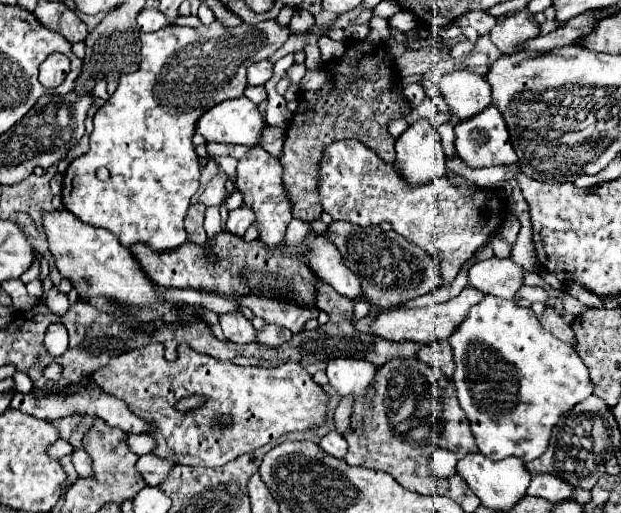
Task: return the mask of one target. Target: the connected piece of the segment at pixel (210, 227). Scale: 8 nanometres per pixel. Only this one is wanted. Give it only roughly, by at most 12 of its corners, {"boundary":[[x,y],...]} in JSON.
{"boundary":[[218,206],[205,210],[209,238],[223,232]]}

